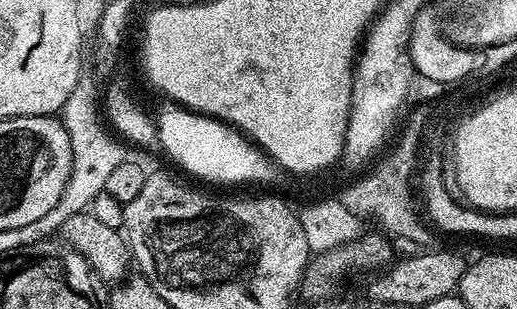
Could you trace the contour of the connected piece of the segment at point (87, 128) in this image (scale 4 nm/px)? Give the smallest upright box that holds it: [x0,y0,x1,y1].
[60,80,129,212]

